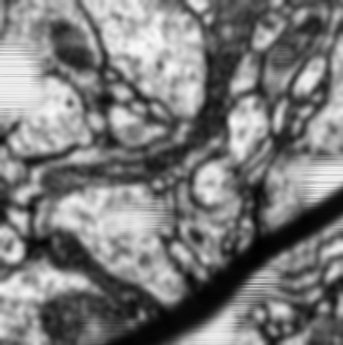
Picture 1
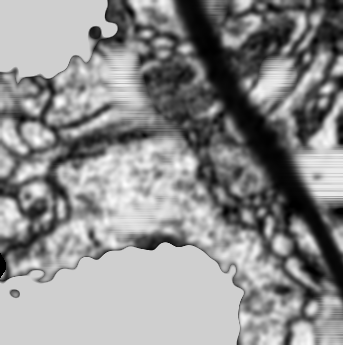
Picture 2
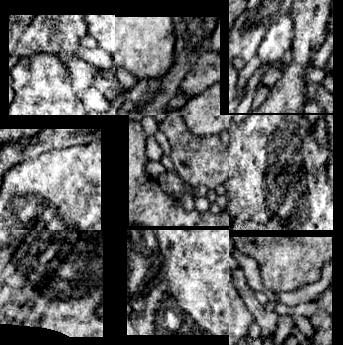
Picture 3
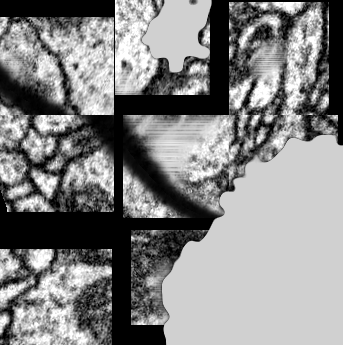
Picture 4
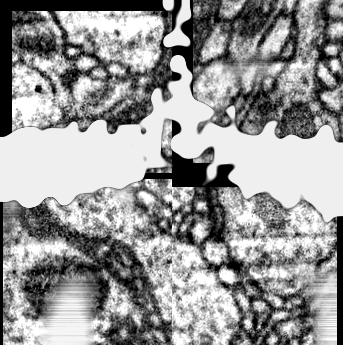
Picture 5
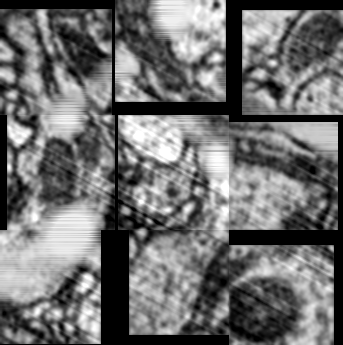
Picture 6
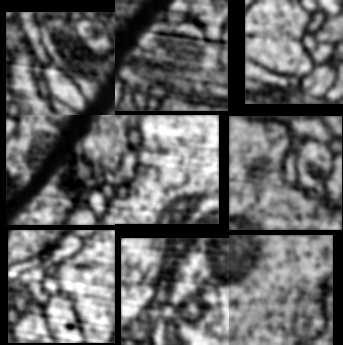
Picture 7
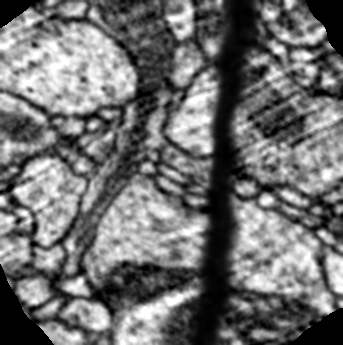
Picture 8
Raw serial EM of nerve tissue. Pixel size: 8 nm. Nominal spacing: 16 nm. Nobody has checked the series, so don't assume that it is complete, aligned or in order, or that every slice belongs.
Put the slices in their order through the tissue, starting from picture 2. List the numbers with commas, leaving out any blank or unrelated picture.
2, 7, 6, 5, 1, 8, 4, 3

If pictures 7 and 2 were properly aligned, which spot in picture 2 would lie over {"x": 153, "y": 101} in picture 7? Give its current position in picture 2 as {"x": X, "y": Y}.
{"x": 192, "y": 135}

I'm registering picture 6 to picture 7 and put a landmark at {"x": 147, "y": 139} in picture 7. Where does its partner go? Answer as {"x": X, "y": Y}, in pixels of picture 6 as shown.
{"x": 209, "y": 191}

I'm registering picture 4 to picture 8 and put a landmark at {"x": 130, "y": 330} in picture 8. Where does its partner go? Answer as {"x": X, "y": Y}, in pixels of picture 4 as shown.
{"x": 58, "y": 280}

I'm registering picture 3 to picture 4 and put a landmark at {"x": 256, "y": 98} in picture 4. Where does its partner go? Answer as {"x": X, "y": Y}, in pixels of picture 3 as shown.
{"x": 265, "y": 51}

